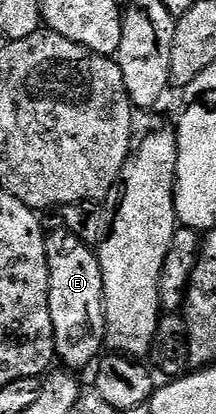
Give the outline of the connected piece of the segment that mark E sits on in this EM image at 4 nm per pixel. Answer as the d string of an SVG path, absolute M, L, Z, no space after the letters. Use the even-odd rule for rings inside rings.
M58 230L46 237L49 310L53 318L55 355L71 370L90 369L100 359L107 339L103 309L103 275L96 249L72 232ZM92 363L92 364L91 364ZM91 364L91 365L90 365Z

